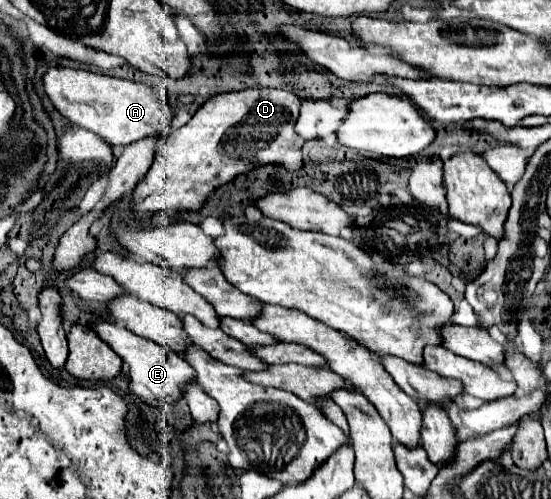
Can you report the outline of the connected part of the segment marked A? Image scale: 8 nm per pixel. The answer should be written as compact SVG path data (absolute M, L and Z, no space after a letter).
M51 67L43 73L43 87L55 109L71 123L85 127L111 145L129 145L149 135L171 135L171 107L149 85L71 67Z

